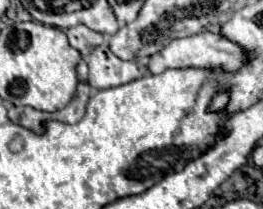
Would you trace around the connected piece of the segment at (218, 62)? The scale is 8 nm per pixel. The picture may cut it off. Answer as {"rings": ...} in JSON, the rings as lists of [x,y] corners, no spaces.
{"rings":[[[201,32],[201,34],[189,36],[189,38],[171,40],[167,44],[167,48],[159,50],[155,56],[149,56],[145,60],[145,66],[151,74],[161,74],[167,68],[217,68],[217,66],[227,72],[235,72],[235,70],[239,70],[243,60],[245,60],[245,54],[237,44],[229,42],[223,36],[217,36],[211,32]]]}

